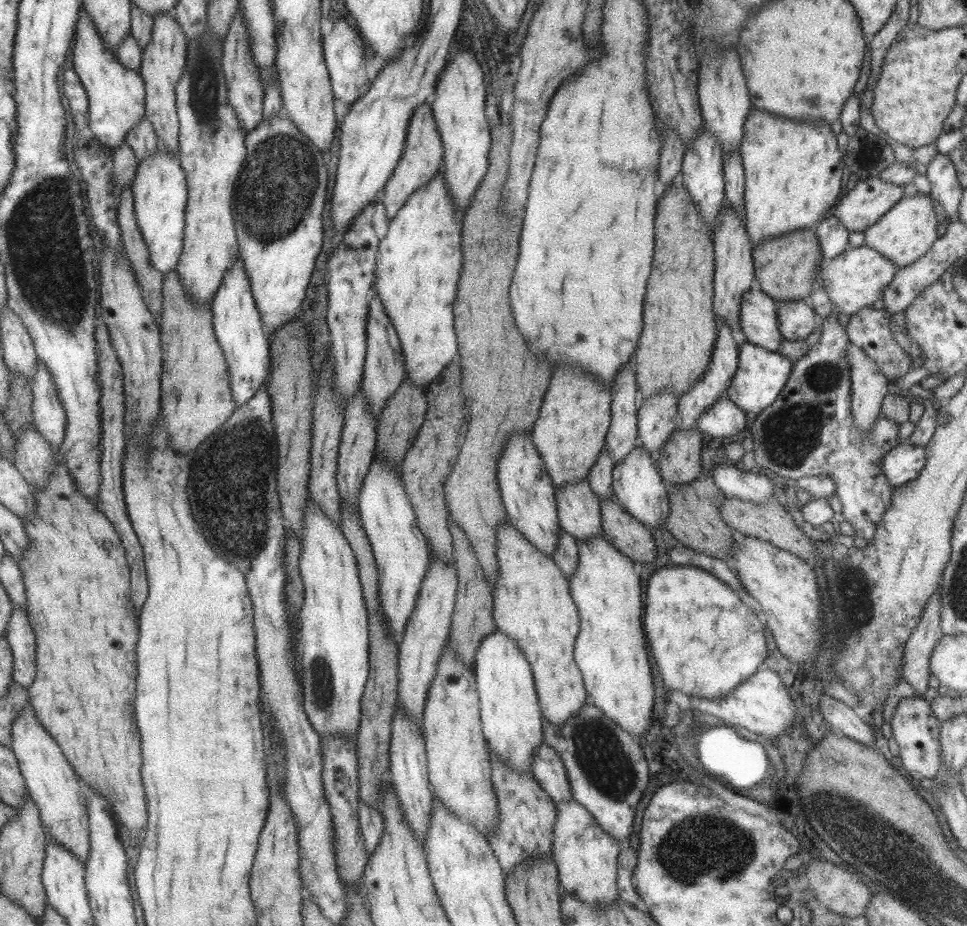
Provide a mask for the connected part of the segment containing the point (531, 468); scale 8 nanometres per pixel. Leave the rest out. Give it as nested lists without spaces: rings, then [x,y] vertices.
[[[514,433],[514,436],[506,442],[505,449],[498,459],[495,477],[503,508],[511,526],[527,539],[533,548],[541,550],[551,558],[559,536],[560,524],[555,507],[556,490],[539,456],[532,444],[531,436],[526,433]]]

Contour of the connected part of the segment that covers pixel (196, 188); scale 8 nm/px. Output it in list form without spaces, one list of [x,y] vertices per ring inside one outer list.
[[[203,26],[199,38],[187,38],[184,70],[175,86],[178,118],[177,156],[187,186],[183,211],[182,251],[176,264],[185,294],[210,306],[223,274],[240,256],[231,215],[231,197],[246,155],[245,132],[227,100],[221,66],[222,42],[209,26]]]

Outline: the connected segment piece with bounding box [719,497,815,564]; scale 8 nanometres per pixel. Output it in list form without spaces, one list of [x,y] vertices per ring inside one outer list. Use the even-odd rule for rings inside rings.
[[[774,497],[763,504],[755,504],[735,498],[725,498],[721,502],[721,506],[719,506],[719,515],[727,523],[727,526],[739,535],[751,536],[751,538],[759,538],[759,540],[769,542],[775,548],[787,550],[787,552],[794,554],[796,558],[809,564],[815,558],[815,543],[793,523],[791,515],[777,503]]]

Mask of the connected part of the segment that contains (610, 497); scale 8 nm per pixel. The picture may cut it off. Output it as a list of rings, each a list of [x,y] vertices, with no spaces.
[[[603,448],[597,456],[595,465],[589,468],[589,472],[587,472],[587,478],[585,478],[587,485],[599,501],[618,502],[612,490],[613,467],[607,450]]]

